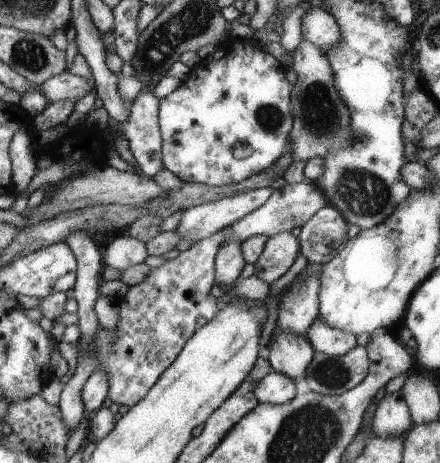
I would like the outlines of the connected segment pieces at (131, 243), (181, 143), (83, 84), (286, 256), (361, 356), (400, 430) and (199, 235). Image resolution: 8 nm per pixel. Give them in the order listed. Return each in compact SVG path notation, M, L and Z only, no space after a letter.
M115 236L103 250L102 264L124 270L129 266L141 264L147 258L148 252L144 242L130 236Z
M229 36L217 44L213 54L191 67L175 90L159 99L157 114L162 138L162 167L177 176L181 183L210 187L236 183L261 172L283 154L293 120L291 84L285 79L286 67L271 54L262 51L261 45L257 41Z
M65 70L44 80L39 85L39 90L49 102L64 101L65 99L75 101L89 94L94 86L93 79L86 80Z
M285 231L271 235L265 241L259 258L252 264L254 266L255 276L257 276L259 280L263 280L263 282L267 282L267 284L270 285L271 282L277 280L277 278L287 272L287 269L298 255L299 250L298 238L294 238L290 232Z
M357 344L338 357L329 358L314 351L303 377L313 393L340 395L365 378L368 364L365 347Z
M399 391L385 394L375 407L372 420L372 432L375 437L401 437L413 426L407 405Z
M270 186L259 187L189 207L181 216L175 232L187 240L207 238L220 228L253 212L272 192Z

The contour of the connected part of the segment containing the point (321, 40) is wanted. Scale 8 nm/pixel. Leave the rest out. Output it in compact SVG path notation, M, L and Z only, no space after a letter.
M312 8L299 19L303 39L326 51L339 42L340 30L329 11Z

